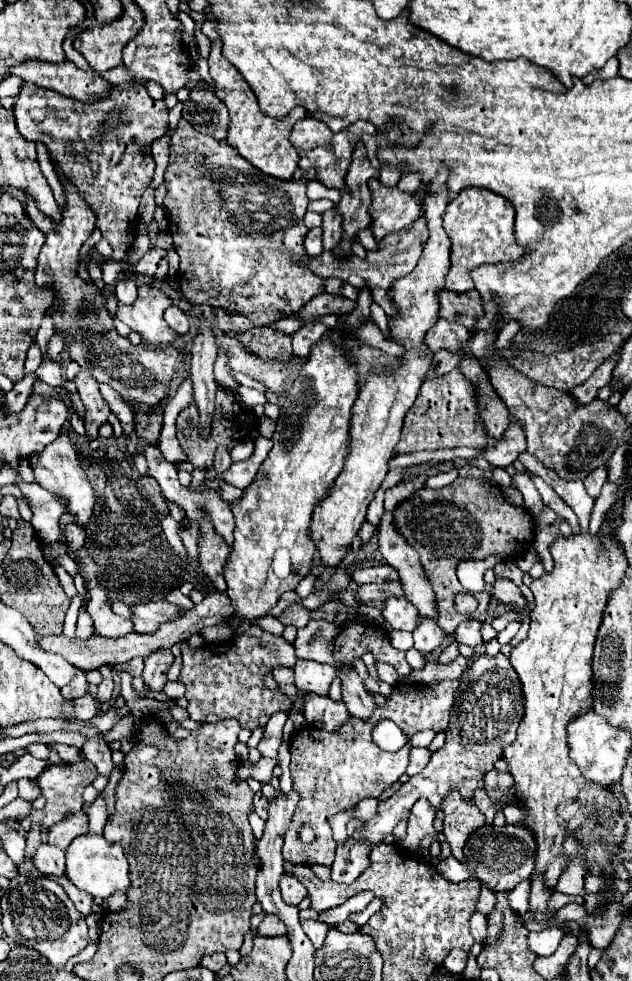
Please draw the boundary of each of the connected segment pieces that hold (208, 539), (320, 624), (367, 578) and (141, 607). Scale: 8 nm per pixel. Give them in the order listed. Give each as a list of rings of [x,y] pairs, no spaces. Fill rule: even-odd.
[[[205,517],[203,523],[199,523],[199,533],[198,561],[200,568],[207,575],[209,583],[215,591],[225,591],[227,585],[223,581],[223,565],[229,555],[229,551],[227,551],[229,547],[225,543],[225,539],[213,529],[213,523],[209,521],[209,517]]]
[[[311,619],[307,627],[297,629],[297,639],[293,643],[299,659],[311,659],[317,663],[335,665],[333,639],[339,635],[339,627],[325,619]]]
[[[375,565],[369,569],[355,569],[351,573],[351,579],[357,581],[359,585],[365,585],[365,583],[387,583],[399,579],[399,575],[391,565]]]
[[[145,601],[131,605],[131,621],[135,633],[155,633],[163,621],[177,619],[181,607],[167,601]]]

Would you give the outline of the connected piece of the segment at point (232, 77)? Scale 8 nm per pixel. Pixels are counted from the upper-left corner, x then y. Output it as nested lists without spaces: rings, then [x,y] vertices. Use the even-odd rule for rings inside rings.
[[[221,39],[213,41],[211,45],[211,55],[209,55],[209,69],[211,69],[211,77],[215,81],[215,95],[225,103],[227,111],[229,111],[229,129],[227,129],[227,143],[231,143],[251,165],[255,165],[261,173],[281,179],[281,181],[289,181],[293,179],[293,173],[297,169],[297,149],[289,143],[289,133],[295,125],[295,121],[305,117],[303,107],[295,107],[285,119],[273,119],[267,117],[265,113],[261,113],[257,99],[251,91],[251,87],[247,85],[247,81],[241,77],[241,73],[221,55]]]

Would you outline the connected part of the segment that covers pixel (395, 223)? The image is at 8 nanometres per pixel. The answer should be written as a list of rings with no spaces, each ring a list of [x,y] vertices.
[[[375,179],[369,181],[371,189],[371,231],[377,241],[393,231],[407,231],[419,219],[421,207],[413,201],[413,195],[389,189]]]

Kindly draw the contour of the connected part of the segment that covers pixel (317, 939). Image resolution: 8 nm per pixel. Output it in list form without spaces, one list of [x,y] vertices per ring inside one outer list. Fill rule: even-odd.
[[[301,919],[301,925],[303,925],[303,931],[305,931],[307,937],[313,941],[315,947],[323,945],[325,935],[327,935],[327,931],[331,929],[331,925],[325,925],[325,923],[313,921],[313,919],[309,919],[309,921],[303,921],[303,919]]]

